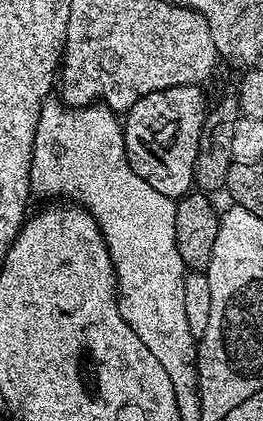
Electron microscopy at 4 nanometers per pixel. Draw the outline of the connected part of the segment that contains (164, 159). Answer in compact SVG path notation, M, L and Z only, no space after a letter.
M200 85L176 86L163 88L159 92L147 92L147 96L135 100L130 110L124 111L123 114L125 155L131 168L140 178L147 180L147 184L151 184L155 192L163 192L163 196L174 200L185 197L195 186L195 160L199 156L199 140L207 117L205 94L201 89Z

